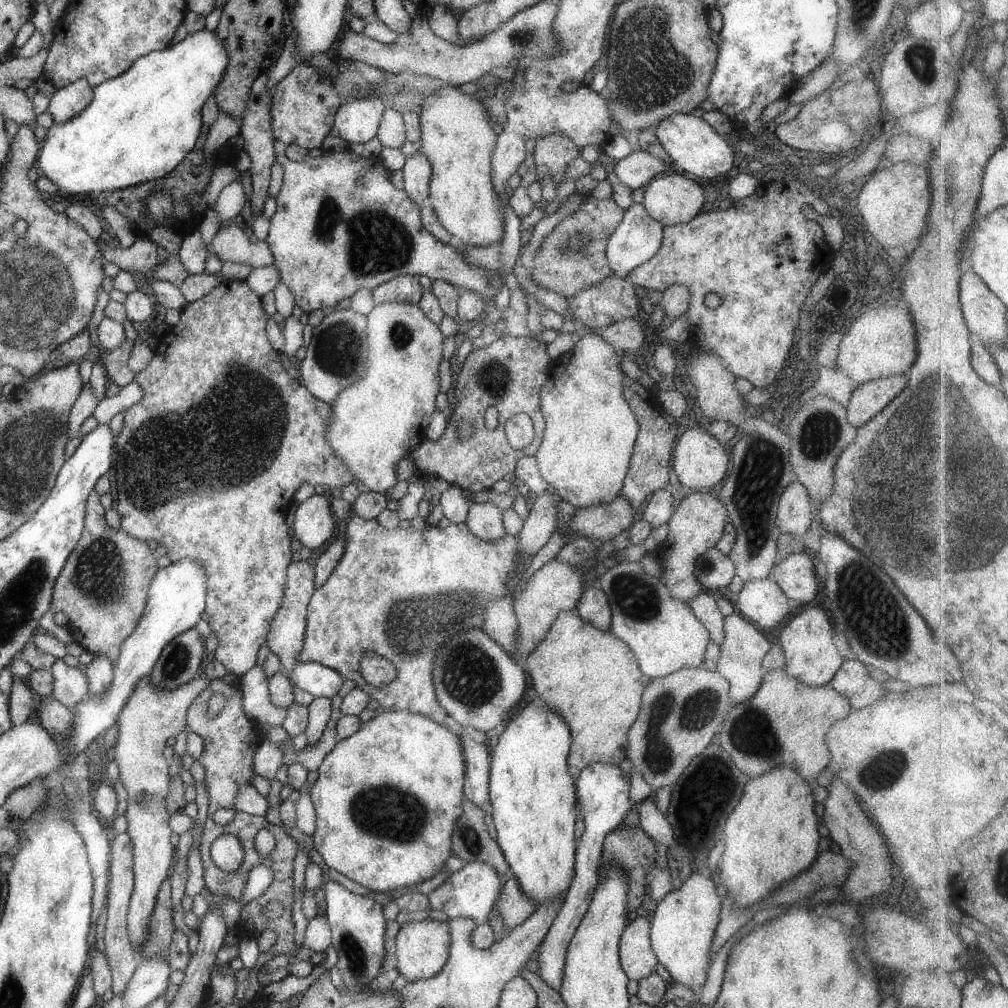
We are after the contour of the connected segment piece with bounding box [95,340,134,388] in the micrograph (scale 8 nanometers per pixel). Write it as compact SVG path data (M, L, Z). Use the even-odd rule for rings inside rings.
M124 340L113 350L105 351L98 349L95 355L99 356L106 372L106 378L113 381L118 388L124 387L134 380L134 372L128 367L128 356L133 344Z

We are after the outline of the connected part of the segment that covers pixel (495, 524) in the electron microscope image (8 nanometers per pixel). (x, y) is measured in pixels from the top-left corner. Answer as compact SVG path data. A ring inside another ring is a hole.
M490 502L470 503L464 523L474 537L494 541L504 533L502 510Z

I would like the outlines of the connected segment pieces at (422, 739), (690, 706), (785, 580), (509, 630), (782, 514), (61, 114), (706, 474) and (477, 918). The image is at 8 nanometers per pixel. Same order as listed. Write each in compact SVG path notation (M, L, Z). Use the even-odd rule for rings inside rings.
M383 711L368 721L361 722L359 730L351 736L339 739L323 758L316 771L317 779L310 787L310 799L316 814L313 846L327 867L379 894L387 894L403 887L414 888L416 883L421 883L442 871L446 860L451 856L450 834L455 819L461 814L461 801L464 799L462 793L464 760L459 736L451 734L442 724L437 724L420 714L408 711Z
M701 666L683 667L648 682L640 697L637 718L626 734L626 758L653 790L671 786L691 758L716 739L731 705L728 690L729 683L722 674Z
M808 551L788 554L772 566L769 576L792 605L811 602L819 588L814 557Z
M505 595L488 602L484 608L484 621L481 630L494 640L509 656L516 647L517 619L512 609L513 599Z
M797 480L791 481L778 498L775 524L781 533L799 537L815 514L811 510L807 489Z
M83 78L55 90L48 102L46 112L51 115L56 125L67 122L78 115L92 99L92 88Z
M696 426L686 429L679 436L679 440L672 450L670 465L675 470L677 482L695 491L709 491L720 480L723 480L728 472L727 454L723 450L723 445L704 428Z
M470 860L458 871L452 872L437 888L428 893L428 904L431 910L441 910L448 919L455 917L470 918L476 924L484 923L491 916L494 900L497 898L502 880L499 873L483 861Z

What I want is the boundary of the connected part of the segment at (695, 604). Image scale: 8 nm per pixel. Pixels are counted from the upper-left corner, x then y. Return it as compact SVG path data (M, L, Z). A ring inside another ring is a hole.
M706 590L697 593L688 605L693 611L695 618L707 629L709 638L720 646L724 637L723 621L724 617L719 612L716 603L716 595Z

